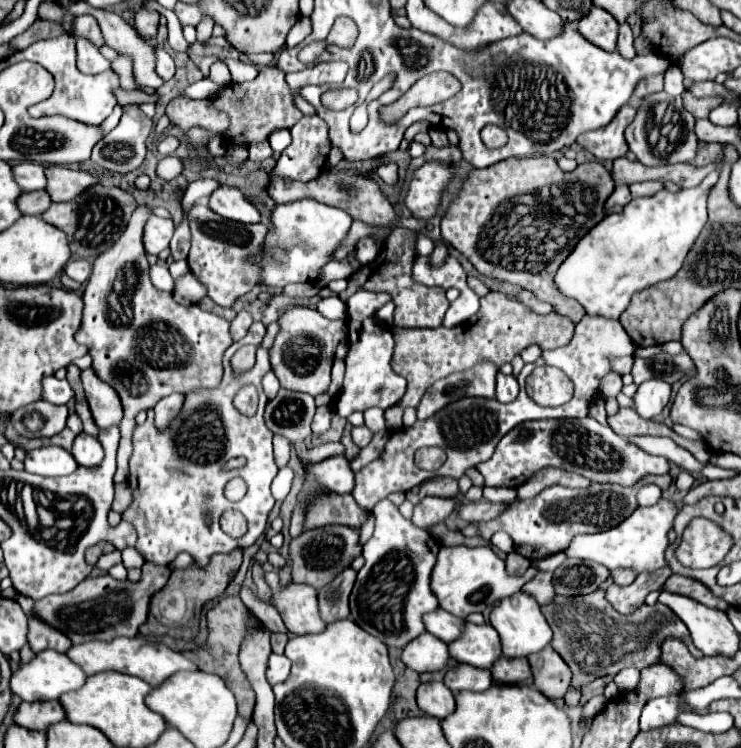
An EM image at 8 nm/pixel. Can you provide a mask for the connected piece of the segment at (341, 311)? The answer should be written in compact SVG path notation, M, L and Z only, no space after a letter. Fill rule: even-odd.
M329 296L329 298L323 298L319 304L317 304L317 310L323 312L325 318L331 318L331 320L337 320L337 318L345 318L345 304L339 296Z

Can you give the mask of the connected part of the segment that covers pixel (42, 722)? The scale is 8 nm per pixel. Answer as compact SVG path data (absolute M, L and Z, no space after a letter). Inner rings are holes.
M23 702L15 714L15 722L29 730L45 732L49 726L65 720L65 710L59 702L39 702L27 704Z

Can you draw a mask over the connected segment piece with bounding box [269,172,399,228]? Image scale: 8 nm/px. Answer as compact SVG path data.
M321 172L321 176L317 180L311 180L311 184L299 184L299 182L291 182L291 180L271 180L269 196L277 204L287 204L287 202L311 198L311 200L317 200L317 202L323 202L329 206L337 206L337 208L345 210L353 220L361 220L373 228L379 228L379 226L395 228L395 224L399 222L399 214L395 212L393 204L389 204L387 198L381 194L379 186L373 180L365 178L363 174Z

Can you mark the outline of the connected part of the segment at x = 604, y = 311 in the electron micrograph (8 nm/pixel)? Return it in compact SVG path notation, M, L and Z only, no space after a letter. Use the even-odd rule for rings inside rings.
M719 162L716 169L695 188L689 190L679 190L679 192L669 192L669 190L659 190L653 196L643 196L631 200L623 212L619 214L609 214L599 222L579 244L575 246L575 252L567 256L567 260L561 264L555 284L557 288L575 300L579 300L585 308L587 314L599 314L607 318L619 318L621 312L627 310L631 296L651 288L653 284L671 280L683 266L685 256L689 254L691 246L695 244L697 236L701 234L703 226L707 224L707 196L709 190L718 181L723 162Z

